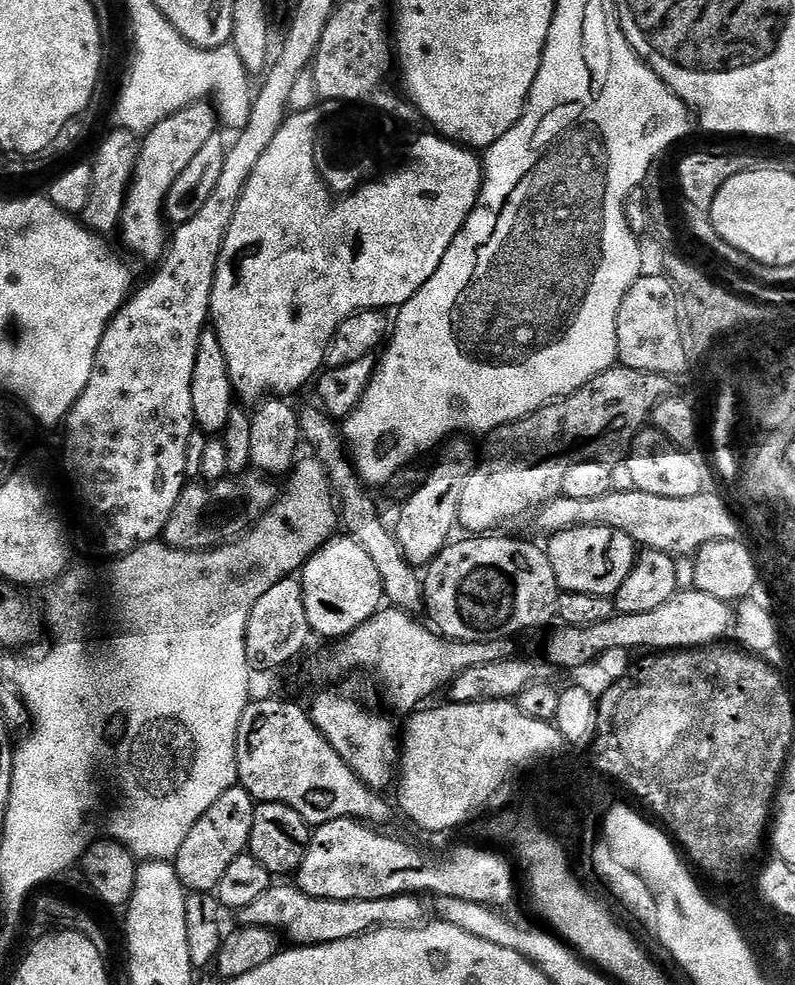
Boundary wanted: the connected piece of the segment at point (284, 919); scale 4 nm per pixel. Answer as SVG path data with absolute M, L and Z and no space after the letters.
M276 882L266 890L266 894L261 894L255 902L250 902L250 906L239 909L238 916L241 925L274 928L293 945L311 946L356 938L378 928L411 928L419 925L425 919L424 904L420 900L423 899L416 894L353 900L314 898L291 883Z

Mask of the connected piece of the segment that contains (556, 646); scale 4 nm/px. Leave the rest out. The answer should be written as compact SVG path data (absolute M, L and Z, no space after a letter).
M677 591L658 610L648 610L646 614L630 614L629 616L616 615L606 622L591 624L585 628L566 628L557 627L557 632L548 640L547 663L560 668L580 668L583 664L599 661L604 652L627 648L636 650L636 648L648 648L644 650L697 650L705 646L715 645L724 635L731 633L734 628L734 608L729 601L710 598L710 594L705 592Z

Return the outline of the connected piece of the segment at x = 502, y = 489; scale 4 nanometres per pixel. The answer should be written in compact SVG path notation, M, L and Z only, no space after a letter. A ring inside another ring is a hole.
M613 366L608 368L602 374L598 374L586 386L582 386L576 392L571 392L559 400L554 400L550 404L544 405L536 412L532 412L529 416L524 416L521 420L515 420L513 424L504 424L501 428L496 429L491 433L488 444L488 449L483 449L482 459L473 467L471 474L466 478L466 486L462 494L462 502L460 503L460 522L459 527L465 528L465 533L468 534L492 534L500 528L503 524L508 524L511 520L516 520L519 516L524 516L535 513L537 510L544 507L557 496L562 493L562 481L566 478L567 472L570 471L570 466L574 466L578 462L586 462L587 460L602 460L605 462L615 461L617 458L623 457L628 451L628 447L634 442L634 438L642 429L649 423L654 406L659 400L666 396L673 395L674 388L672 388L673 381L662 374L650 374L649 372L639 372L633 368L625 368L623 366Z

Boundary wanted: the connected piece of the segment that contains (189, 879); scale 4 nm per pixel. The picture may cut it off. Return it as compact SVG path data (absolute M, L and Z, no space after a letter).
M237 786L226 790L226 794L222 794L222 798L218 798L218 802L214 802L214 806L210 806L210 810L206 810L198 822L194 822L194 830L190 830L186 842L182 842L182 850L178 850L174 861L176 873L185 890L189 893L215 893L230 862L248 852L256 805L257 801L252 799L251 794Z

